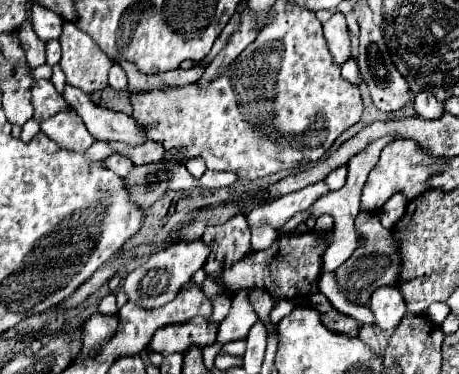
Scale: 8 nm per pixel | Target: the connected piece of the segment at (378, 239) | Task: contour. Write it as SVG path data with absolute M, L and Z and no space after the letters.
M365 210L359 212L359 216L355 218L355 228L357 228L357 234L367 236L367 242L365 242L365 246L357 248L345 264L341 264L337 268L337 282L339 282L341 290L347 292L349 300L353 304L365 304L379 286L399 286L401 254L397 248L397 240L393 240L391 230L381 226L377 212L365 212Z

